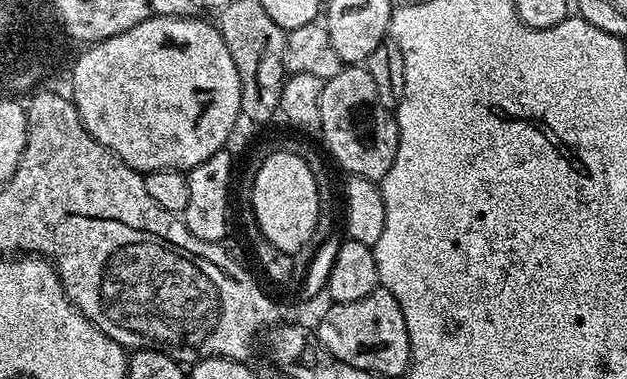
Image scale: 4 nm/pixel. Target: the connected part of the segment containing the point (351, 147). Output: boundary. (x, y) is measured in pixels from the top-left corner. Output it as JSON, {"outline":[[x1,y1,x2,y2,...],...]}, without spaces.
{"outline":[[345,66,341,74,323,81,321,90,321,126,319,127,323,144,331,151,331,156,344,168,344,173,360,176,366,180,382,181,393,166,399,149,399,123,395,121,392,109,381,106,377,98,377,86,373,74,365,66]]}

